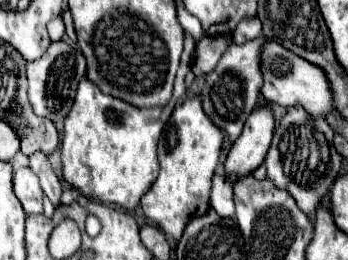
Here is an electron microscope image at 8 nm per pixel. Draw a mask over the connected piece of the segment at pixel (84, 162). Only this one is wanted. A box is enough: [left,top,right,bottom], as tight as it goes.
[62,35,194,211]

